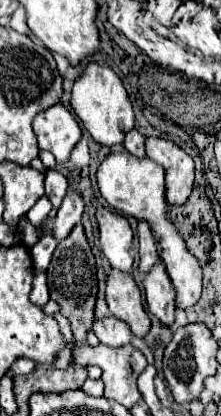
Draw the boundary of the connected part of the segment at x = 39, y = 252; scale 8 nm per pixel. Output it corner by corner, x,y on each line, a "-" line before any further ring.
46,234
31,248
30,252
36,270
47,270
57,245
58,242
50,234

